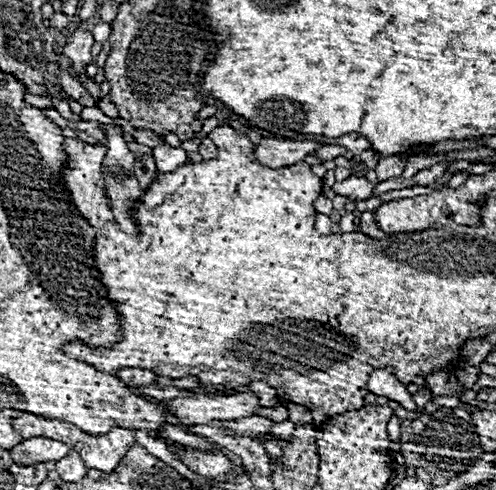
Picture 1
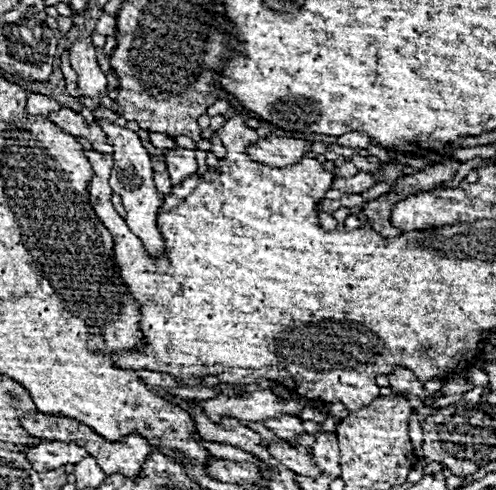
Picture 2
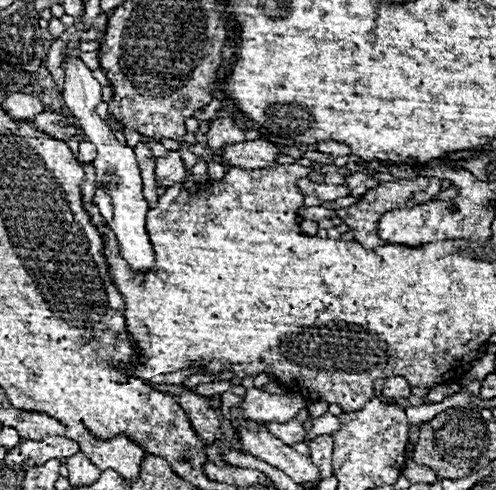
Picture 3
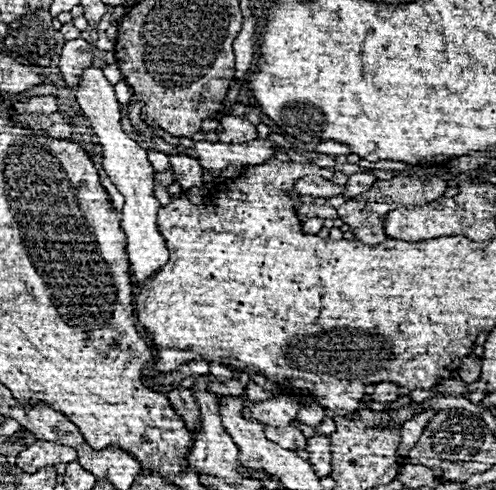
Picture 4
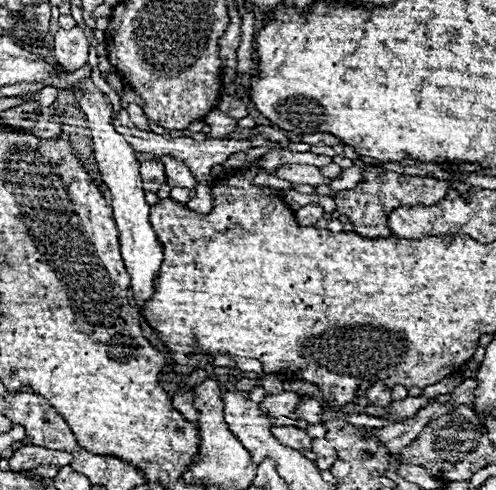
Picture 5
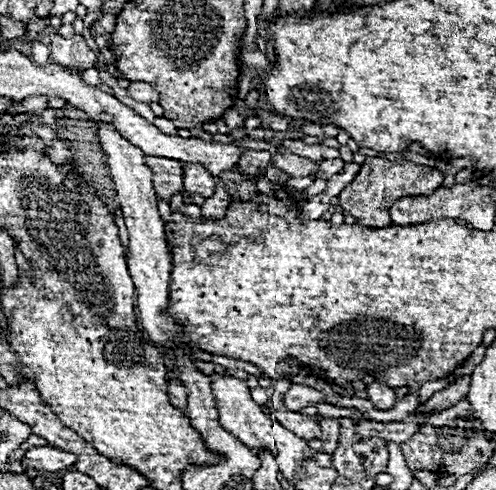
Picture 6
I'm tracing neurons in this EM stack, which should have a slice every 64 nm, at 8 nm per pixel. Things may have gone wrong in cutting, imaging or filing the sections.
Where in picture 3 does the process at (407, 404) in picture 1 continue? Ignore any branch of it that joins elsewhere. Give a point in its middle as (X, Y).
(397, 388)

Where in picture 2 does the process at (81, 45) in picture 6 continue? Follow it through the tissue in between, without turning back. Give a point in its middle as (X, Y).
(71, 77)

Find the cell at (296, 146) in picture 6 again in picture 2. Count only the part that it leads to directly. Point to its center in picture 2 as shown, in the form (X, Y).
(248, 281)

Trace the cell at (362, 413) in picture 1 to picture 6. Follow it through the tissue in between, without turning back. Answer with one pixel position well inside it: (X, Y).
(358, 461)

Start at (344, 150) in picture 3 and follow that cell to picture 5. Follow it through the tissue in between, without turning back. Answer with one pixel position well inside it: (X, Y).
(323, 140)

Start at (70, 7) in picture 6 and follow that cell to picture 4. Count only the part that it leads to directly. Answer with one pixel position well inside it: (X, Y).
(65, 2)

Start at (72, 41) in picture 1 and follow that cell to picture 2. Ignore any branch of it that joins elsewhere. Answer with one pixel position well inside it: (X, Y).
(92, 82)

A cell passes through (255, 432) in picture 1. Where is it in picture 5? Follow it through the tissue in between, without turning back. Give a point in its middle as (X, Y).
(297, 439)

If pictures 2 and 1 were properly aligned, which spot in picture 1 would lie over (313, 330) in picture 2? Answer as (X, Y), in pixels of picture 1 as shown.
(301, 331)

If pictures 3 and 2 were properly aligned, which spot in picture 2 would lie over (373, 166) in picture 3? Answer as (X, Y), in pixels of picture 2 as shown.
(388, 157)

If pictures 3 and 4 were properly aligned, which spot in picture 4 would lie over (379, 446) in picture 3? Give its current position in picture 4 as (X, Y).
(374, 447)

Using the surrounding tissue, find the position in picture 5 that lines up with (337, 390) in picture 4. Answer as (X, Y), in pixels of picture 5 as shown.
(333, 384)

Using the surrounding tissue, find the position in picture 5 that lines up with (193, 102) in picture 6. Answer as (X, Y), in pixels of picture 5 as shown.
(182, 100)

